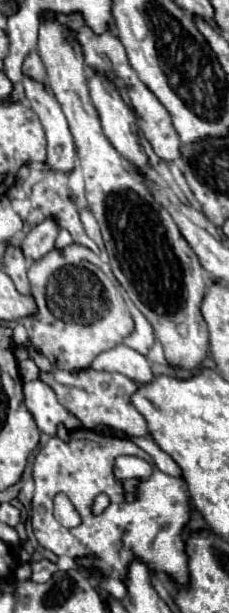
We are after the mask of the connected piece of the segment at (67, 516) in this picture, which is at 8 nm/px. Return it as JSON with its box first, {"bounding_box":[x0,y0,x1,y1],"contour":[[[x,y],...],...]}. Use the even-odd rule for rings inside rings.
{"bounding_box":[54,494,80,528],"contour":[[[56,494],[54,496],[54,518],[62,526],[70,526],[70,528],[80,524],[80,516],[74,510],[74,506],[64,506],[64,494]]]}

